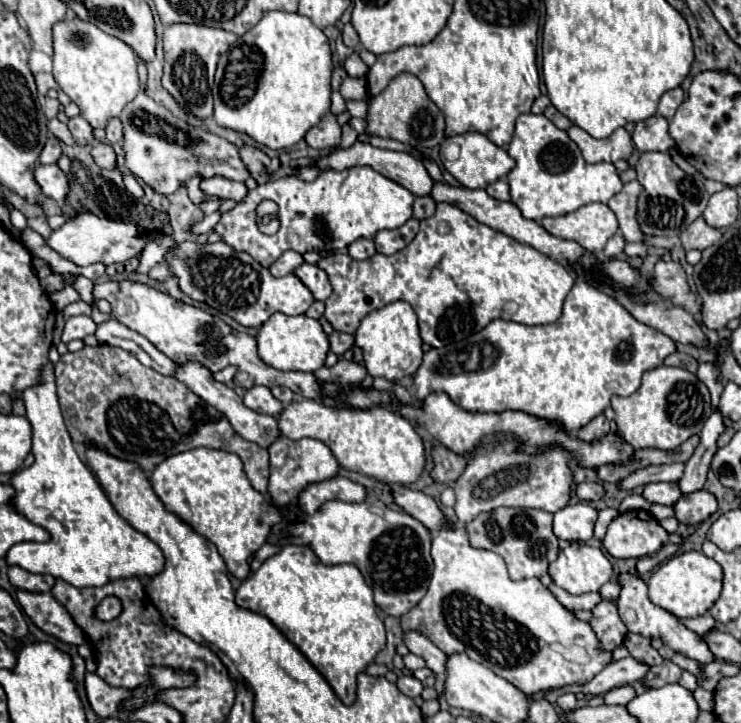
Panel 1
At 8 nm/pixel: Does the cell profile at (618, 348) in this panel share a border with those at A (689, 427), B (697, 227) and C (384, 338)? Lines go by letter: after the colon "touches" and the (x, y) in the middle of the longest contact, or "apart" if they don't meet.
A: touches (637, 389)
B: apart
C: touches (419, 365)

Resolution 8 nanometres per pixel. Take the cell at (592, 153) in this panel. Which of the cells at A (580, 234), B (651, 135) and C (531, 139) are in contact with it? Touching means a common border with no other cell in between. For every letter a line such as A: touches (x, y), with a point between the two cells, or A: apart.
A: apart
B: touches (632, 141)
C: touches (582, 154)

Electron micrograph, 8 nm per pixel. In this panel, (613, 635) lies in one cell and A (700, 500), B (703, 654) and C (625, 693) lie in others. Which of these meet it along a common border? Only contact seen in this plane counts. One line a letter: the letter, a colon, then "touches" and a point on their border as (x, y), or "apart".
A: apart
B: touches (621, 619)
C: apart

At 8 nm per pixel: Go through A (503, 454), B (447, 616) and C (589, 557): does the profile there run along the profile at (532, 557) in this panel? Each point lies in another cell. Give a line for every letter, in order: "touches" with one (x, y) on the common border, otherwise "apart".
A: touches (510, 506)
B: touches (498, 555)
C: touches (552, 561)

